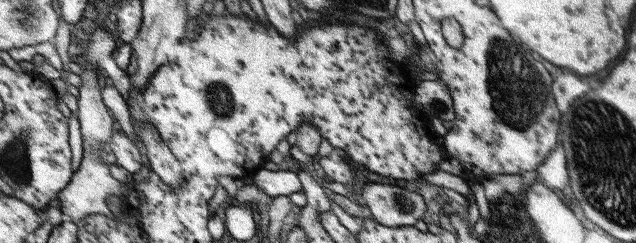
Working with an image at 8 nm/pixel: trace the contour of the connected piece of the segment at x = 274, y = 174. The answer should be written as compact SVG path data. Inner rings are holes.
M260 167L252 177L253 184L269 196L295 194L303 191L302 182L296 173L290 170L266 170Z

